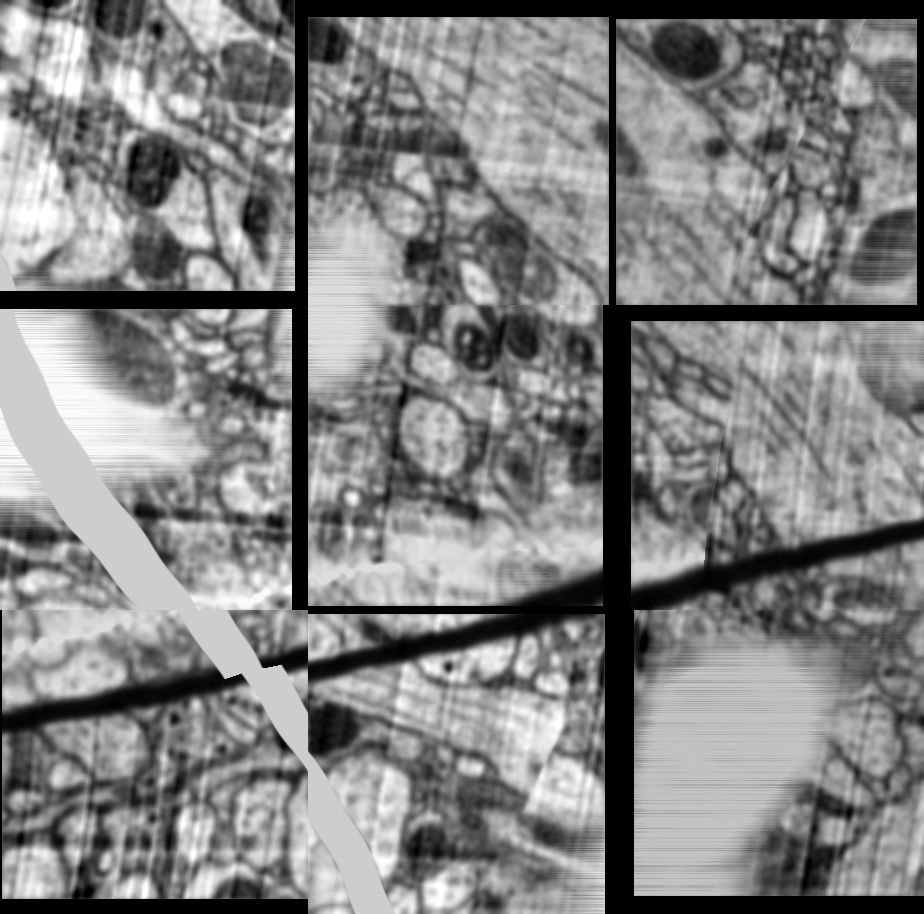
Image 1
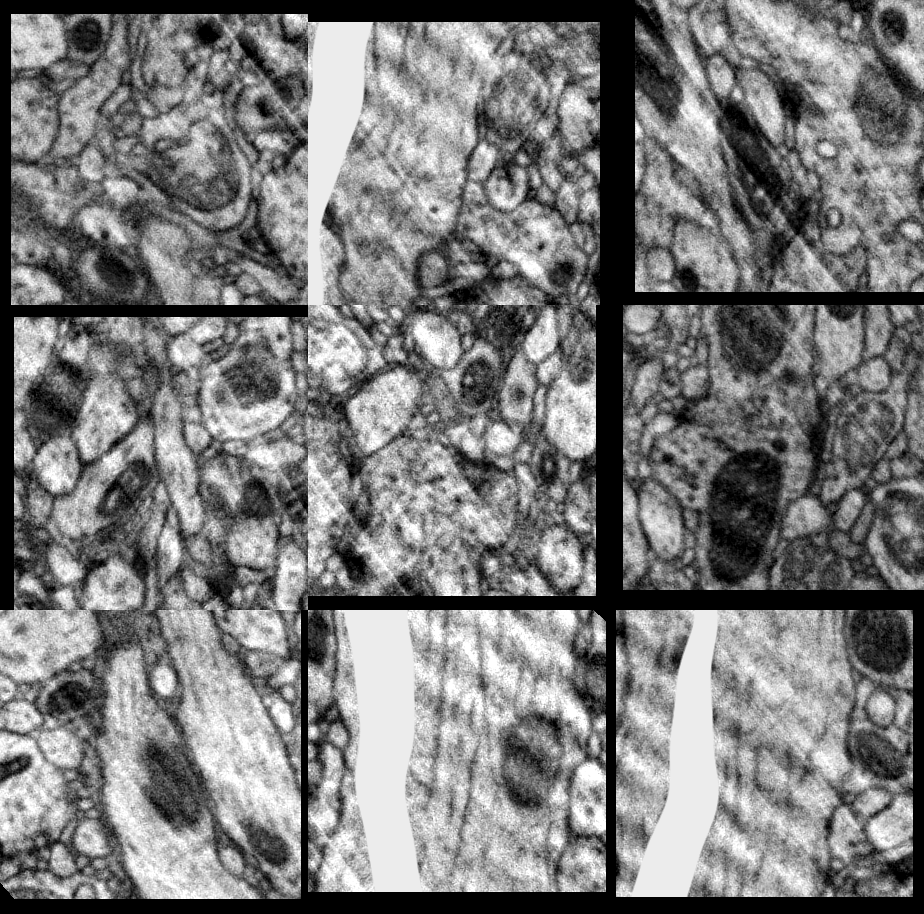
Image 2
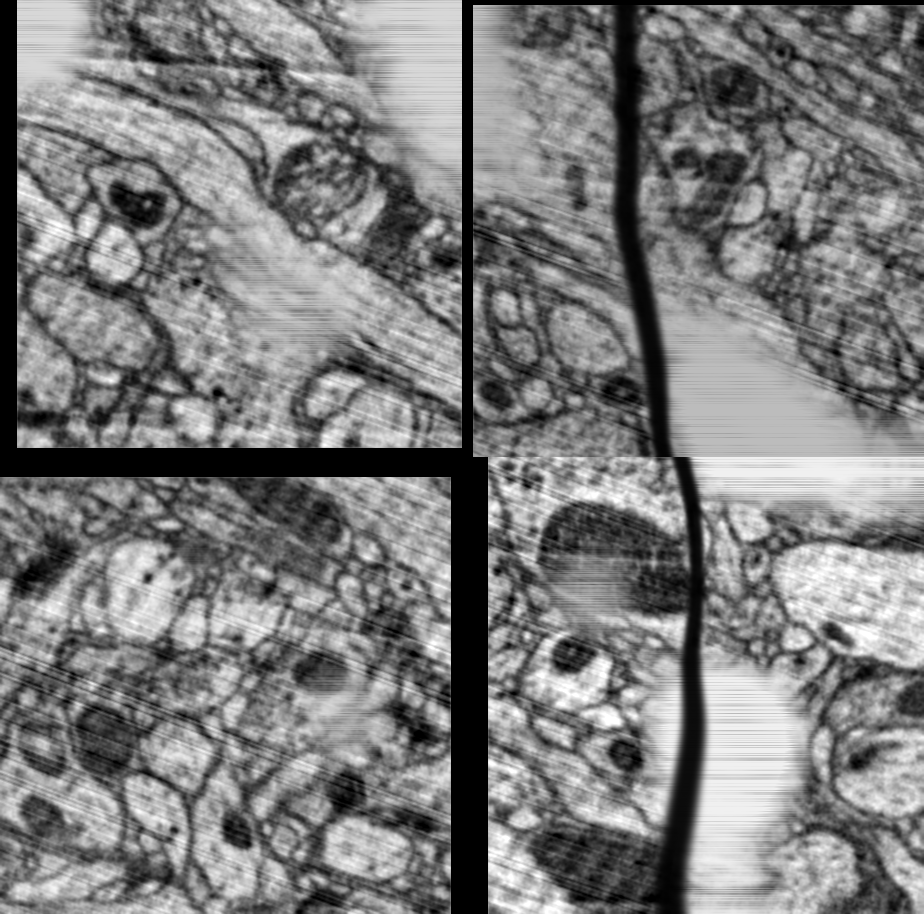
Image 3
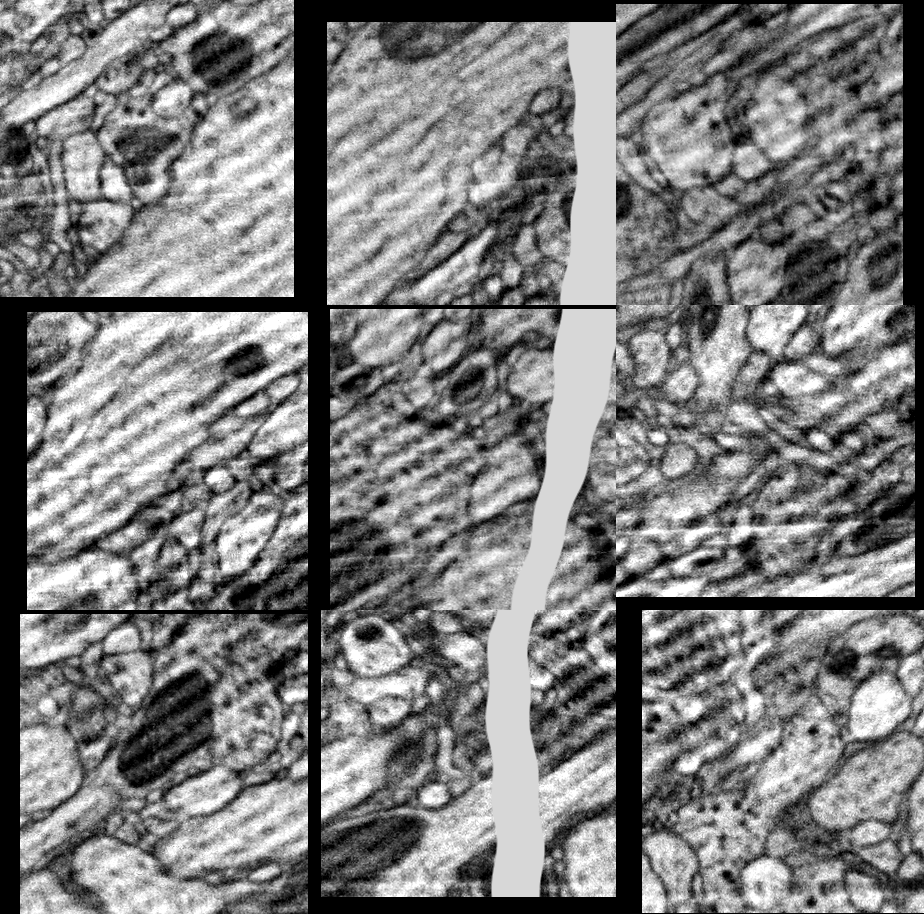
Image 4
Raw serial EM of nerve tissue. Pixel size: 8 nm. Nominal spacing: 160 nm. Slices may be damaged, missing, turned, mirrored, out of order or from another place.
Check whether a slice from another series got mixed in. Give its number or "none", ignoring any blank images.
none

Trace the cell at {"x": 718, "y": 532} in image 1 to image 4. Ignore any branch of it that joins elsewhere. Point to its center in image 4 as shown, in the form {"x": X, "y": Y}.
{"x": 223, "y": 507}

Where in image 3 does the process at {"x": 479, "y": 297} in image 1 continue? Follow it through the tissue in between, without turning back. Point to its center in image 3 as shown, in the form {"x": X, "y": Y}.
{"x": 503, "y": 304}

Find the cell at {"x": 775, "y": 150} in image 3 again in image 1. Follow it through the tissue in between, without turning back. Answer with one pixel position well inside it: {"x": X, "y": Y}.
{"x": 805, "y": 237}

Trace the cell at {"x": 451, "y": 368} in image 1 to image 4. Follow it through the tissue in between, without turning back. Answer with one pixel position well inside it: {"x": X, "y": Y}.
{"x": 539, "y": 376}

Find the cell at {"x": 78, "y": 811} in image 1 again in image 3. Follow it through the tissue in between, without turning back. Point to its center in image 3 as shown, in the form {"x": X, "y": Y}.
{"x": 113, "y": 433}

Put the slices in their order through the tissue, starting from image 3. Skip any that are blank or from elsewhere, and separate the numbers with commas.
3, 4, 2, 1

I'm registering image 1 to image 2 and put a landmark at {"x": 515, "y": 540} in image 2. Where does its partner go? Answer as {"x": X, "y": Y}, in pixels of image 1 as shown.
{"x": 661, "y": 451}

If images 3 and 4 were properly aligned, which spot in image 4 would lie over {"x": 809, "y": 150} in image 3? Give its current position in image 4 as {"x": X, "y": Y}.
{"x": 61, "y": 133}

